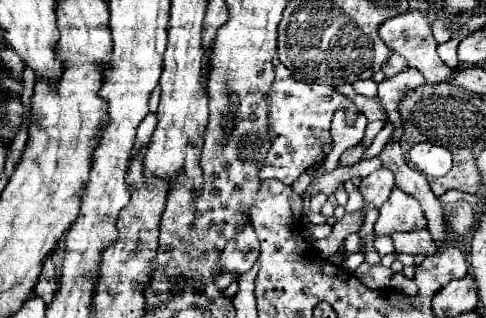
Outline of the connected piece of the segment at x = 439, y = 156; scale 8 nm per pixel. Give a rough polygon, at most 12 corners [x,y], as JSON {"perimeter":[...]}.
{"perimeter":[[415,144],[411,162],[427,176],[451,170],[451,152],[433,144]]}

